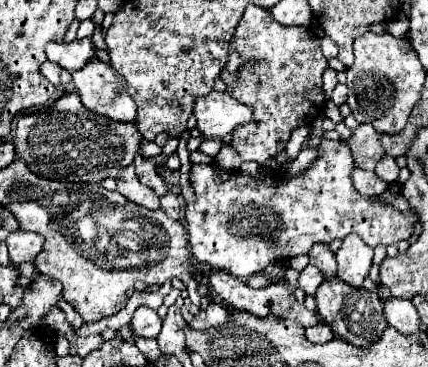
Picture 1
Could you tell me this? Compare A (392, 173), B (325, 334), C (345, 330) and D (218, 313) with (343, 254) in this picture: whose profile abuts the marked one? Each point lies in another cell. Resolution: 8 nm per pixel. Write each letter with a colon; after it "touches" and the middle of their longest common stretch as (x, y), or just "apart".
A: apart
B: apart
C: touches (347, 282)
D: apart

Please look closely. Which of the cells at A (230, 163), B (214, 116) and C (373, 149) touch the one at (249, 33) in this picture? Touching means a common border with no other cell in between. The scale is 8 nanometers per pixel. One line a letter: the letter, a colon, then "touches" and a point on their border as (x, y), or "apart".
A: touches (236, 152)
B: touches (242, 104)
C: apart

